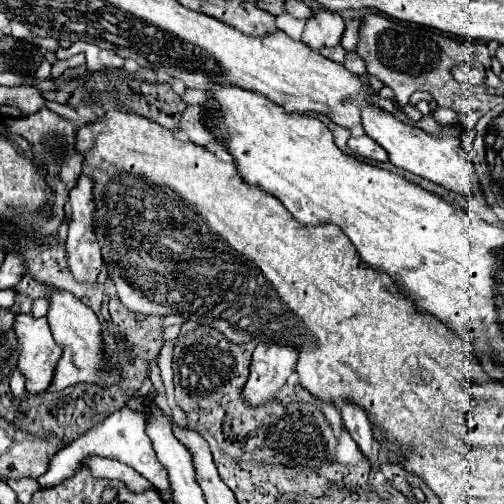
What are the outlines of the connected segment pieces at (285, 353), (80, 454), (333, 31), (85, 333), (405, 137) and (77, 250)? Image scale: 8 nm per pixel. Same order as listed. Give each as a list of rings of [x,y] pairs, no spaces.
[[[258,344],[252,354],[250,376],[244,384],[242,398],[246,404],[258,408],[276,398],[288,376],[294,372],[298,352],[278,344]]]
[[[124,406],[122,410],[118,410],[112,416],[108,416],[102,424],[96,424],[92,430],[88,430],[86,434],[82,434],[70,446],[62,448],[62,452],[58,452],[50,460],[46,474],[42,474],[38,478],[38,484],[42,488],[54,488],[54,486],[62,484],[66,478],[70,478],[74,474],[74,470],[78,468],[78,464],[80,464],[82,458],[86,458],[90,454],[96,454],[96,456],[104,456],[104,458],[114,458],[114,460],[118,460],[118,462],[134,468],[138,474],[142,474],[144,478],[148,478],[160,492],[164,492],[162,498],[166,502],[172,502],[172,492],[170,492],[170,486],[166,484],[166,470],[162,468],[162,464],[158,464],[158,460],[154,456],[154,450],[152,450],[152,444],[150,444],[150,438],[146,436],[144,428],[146,428],[144,414],[138,412],[138,410],[134,412],[130,406]]]
[[[328,10],[316,12],[310,20],[306,20],[306,28],[302,32],[302,44],[312,50],[320,50],[324,46],[338,46],[344,32],[344,20]]]
[[[48,286],[48,300],[50,300],[48,322],[52,328],[54,340],[58,344],[62,344],[62,358],[56,366],[54,380],[46,392],[58,392],[58,390],[64,390],[66,386],[72,386],[78,382],[94,382],[98,386],[114,384],[114,380],[118,380],[118,370],[110,370],[110,372],[102,370],[104,368],[102,340],[100,340],[100,322],[98,322],[96,314],[68,290]]]
[[[366,108],[362,110],[362,126],[364,126],[364,132],[370,134],[390,156],[390,162],[398,168],[404,168],[412,174],[418,174],[420,178],[426,178],[426,180],[432,180],[440,186],[444,186],[446,190],[450,192],[458,192],[458,194],[470,194],[470,196],[476,196],[486,204],[486,198],[484,198],[484,190],[482,190],[482,184],[480,184],[480,178],[476,174],[476,166],[470,158],[470,152],[466,152],[460,144],[460,138],[456,138],[456,128],[448,130],[444,136],[440,138],[434,138],[430,136],[428,132],[416,128],[416,126],[410,126],[410,124],[404,124],[402,120],[394,118],[392,114],[388,112],[380,112],[378,108]]]
[[[80,176],[78,184],[72,188],[70,192],[70,204],[72,204],[72,222],[70,222],[70,230],[68,230],[68,240],[66,240],[66,260],[68,260],[68,268],[74,276],[76,282],[86,282],[86,284],[94,284],[100,270],[102,270],[102,254],[100,254],[100,246],[98,240],[92,232],[92,218],[94,218],[94,204],[92,204],[92,180],[88,176]]]

